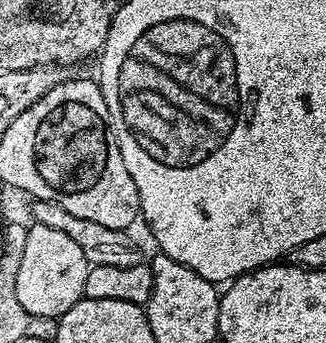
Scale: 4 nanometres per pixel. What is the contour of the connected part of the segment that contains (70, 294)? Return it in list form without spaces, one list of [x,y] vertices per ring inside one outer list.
[[[32,223],[25,239],[21,270],[17,270],[17,298],[29,314],[58,318],[74,304],[84,299],[85,278],[89,265],[81,246],[53,226]]]

